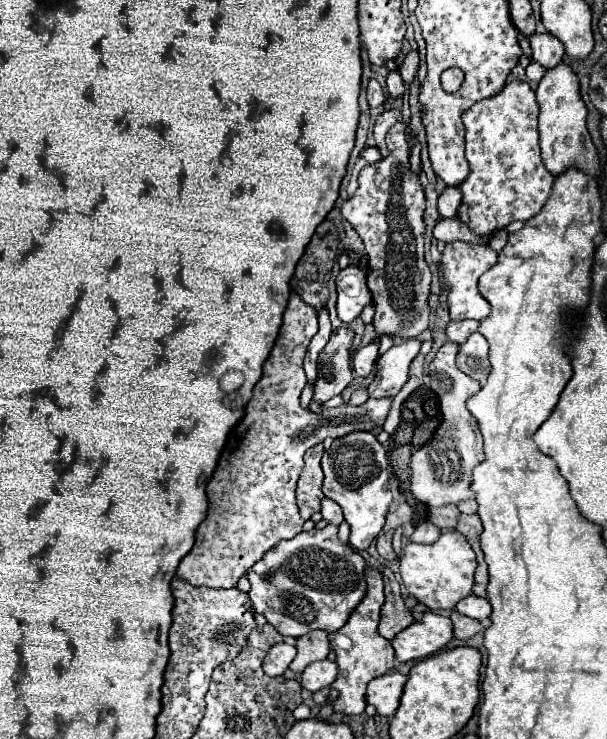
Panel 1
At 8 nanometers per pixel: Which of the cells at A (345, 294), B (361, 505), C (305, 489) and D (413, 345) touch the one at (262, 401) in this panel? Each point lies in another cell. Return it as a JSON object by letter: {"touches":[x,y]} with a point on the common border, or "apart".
{"A":"apart","B":{"touches":[352,432]},"C":{"touches":[297,481]},"D":{"touches":[380,397]}}

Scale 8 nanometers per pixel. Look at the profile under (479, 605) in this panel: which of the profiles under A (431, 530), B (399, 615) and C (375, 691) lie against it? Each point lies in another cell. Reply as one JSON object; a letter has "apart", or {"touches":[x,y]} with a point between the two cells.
{"A":"apart","B":"apart","C":"apart"}

